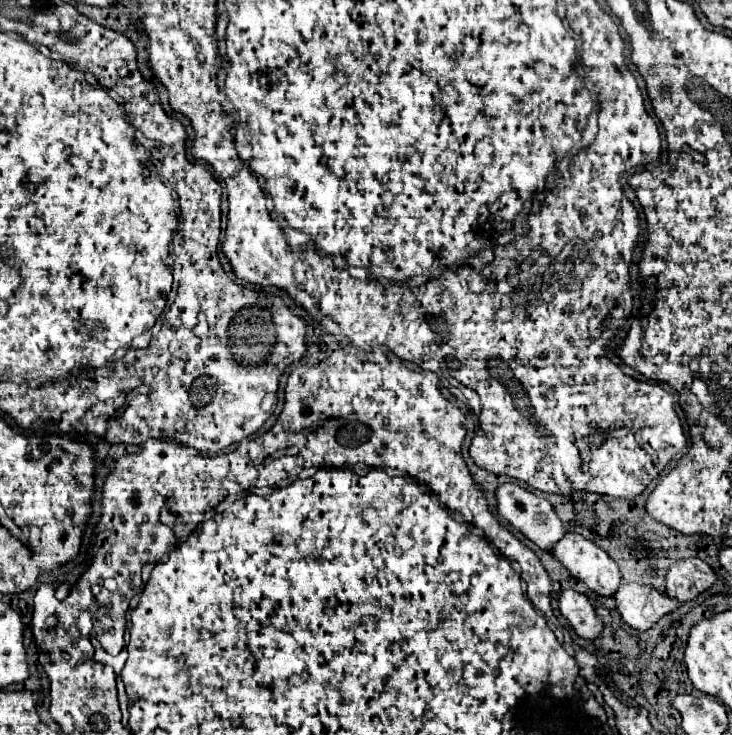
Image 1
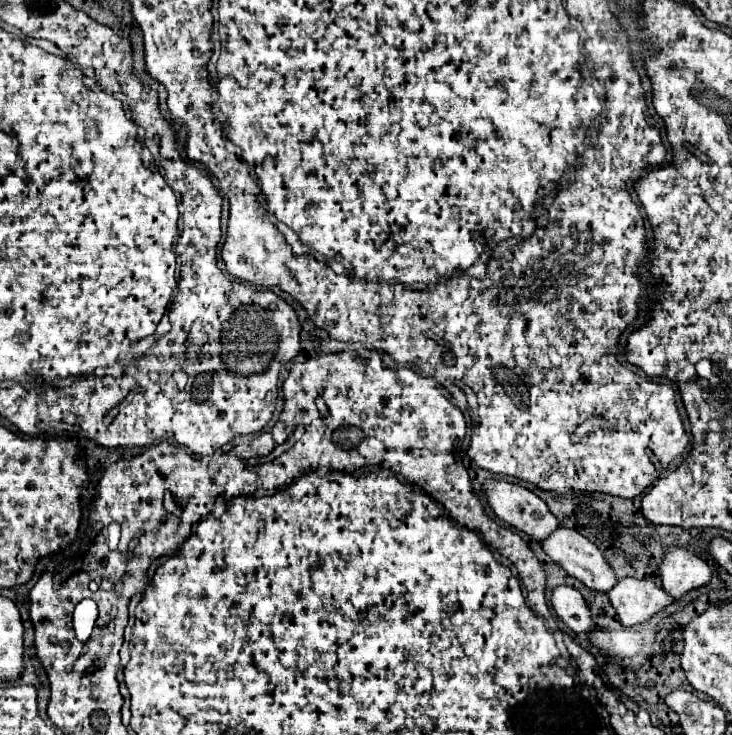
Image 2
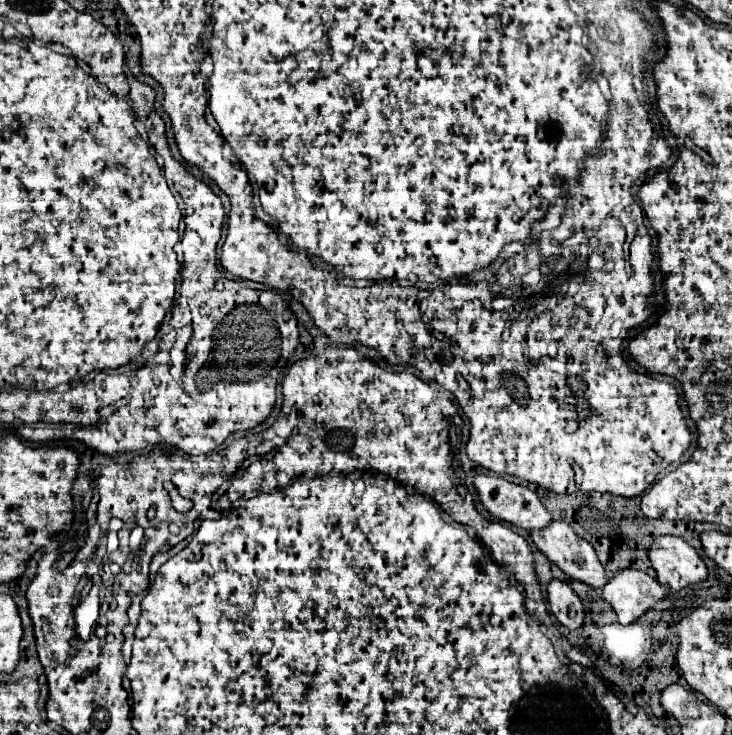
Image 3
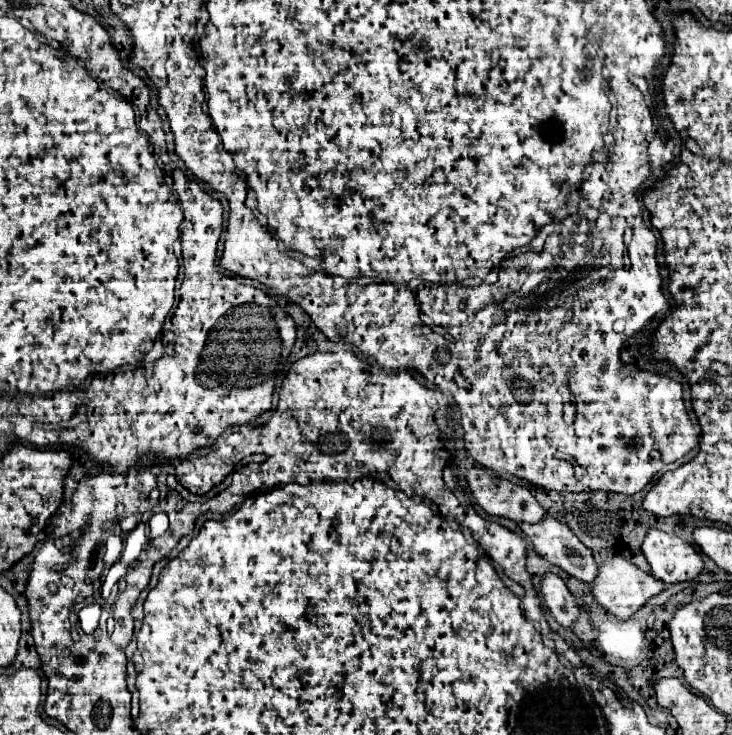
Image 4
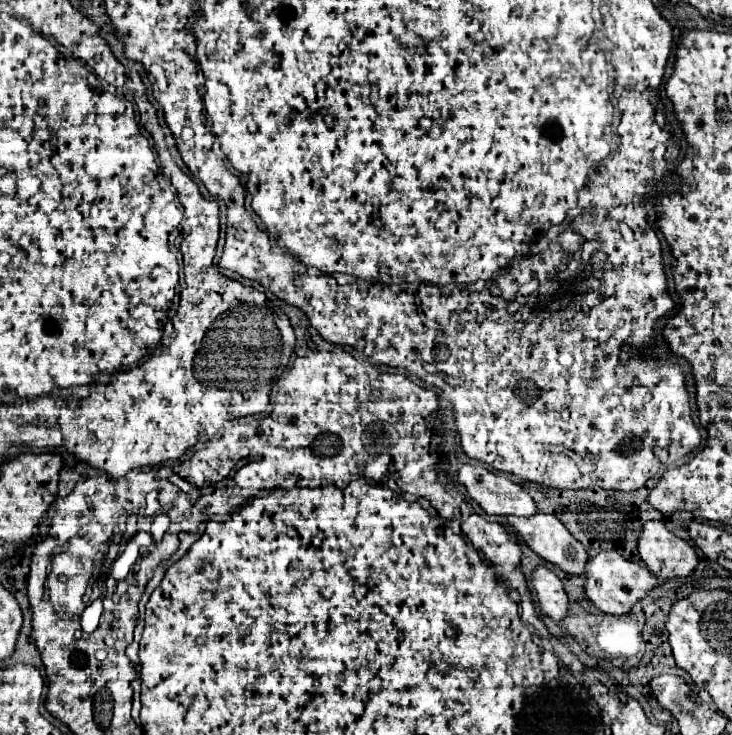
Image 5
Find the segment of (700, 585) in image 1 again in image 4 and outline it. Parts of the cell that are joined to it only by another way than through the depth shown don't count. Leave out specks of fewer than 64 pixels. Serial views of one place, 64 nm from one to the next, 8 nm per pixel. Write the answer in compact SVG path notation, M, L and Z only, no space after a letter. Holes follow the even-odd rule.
M652 526L642 542L642 554L646 556L652 576L662 582L694 580L702 570L702 556L692 544Z

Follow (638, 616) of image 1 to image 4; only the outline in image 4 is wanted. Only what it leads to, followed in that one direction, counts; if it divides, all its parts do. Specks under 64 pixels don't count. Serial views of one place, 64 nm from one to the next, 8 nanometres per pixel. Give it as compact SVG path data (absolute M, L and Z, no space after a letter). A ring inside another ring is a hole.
M614 554L606 558L602 564L598 564L598 576L592 582L592 596L594 600L612 616L620 620L628 620L640 606L644 606L652 596L660 594L664 590L664 582L658 582L652 574L640 570L620 554Z

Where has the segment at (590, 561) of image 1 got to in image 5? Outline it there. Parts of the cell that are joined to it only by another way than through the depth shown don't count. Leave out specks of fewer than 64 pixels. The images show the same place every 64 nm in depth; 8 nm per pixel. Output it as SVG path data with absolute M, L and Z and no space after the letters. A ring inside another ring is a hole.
M538 512L536 516L508 516L508 524L516 530L518 538L526 542L526 546L532 548L540 558L556 564L566 574L584 576L584 562L588 560L588 554L584 546L566 530L566 526L554 514Z

